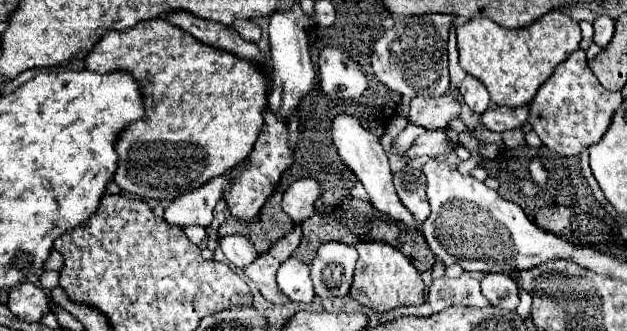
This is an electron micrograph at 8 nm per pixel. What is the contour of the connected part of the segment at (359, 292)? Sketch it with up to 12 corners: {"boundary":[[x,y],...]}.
{"boundary":[[381,242],[355,246],[351,298],[379,314],[425,302],[415,266]]}

